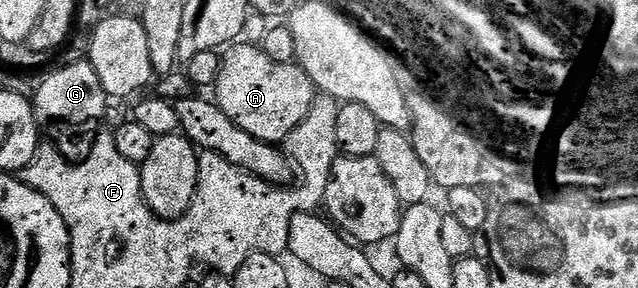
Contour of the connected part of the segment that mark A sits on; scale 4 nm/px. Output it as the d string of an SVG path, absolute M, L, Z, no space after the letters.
M242 43L225 49L220 74L212 89L213 99L240 130L266 144L281 145L310 116L316 99L314 83L301 64L274 62L257 43Z

